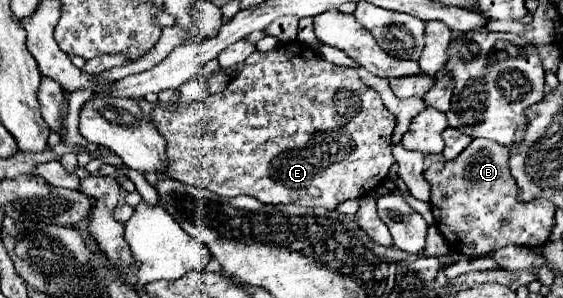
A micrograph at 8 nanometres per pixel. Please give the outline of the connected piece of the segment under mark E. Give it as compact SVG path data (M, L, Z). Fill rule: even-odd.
M289 42L269 52L253 52L243 72L231 78L221 94L191 102L179 110L155 106L151 118L167 142L167 176L207 188L217 196L253 196L265 204L299 204L337 208L345 200L361 198L379 188L391 164L391 134L397 118L383 106L381 96L369 88L353 68L335 66L317 56L311 46Z

